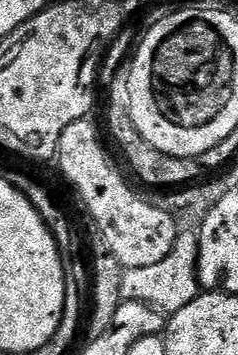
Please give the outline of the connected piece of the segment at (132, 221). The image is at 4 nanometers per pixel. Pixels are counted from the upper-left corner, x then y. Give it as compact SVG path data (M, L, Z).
M87 118L72 122L72 126L68 126L64 134L60 134L56 161L62 167L67 182L82 195L91 218L98 223L98 228L110 247L107 248L109 255L116 257L125 269L153 266L172 250L178 240L180 225L177 220L164 214L164 210L156 210L149 199L141 200L126 185L125 178L106 161L98 128L92 121L93 119Z

